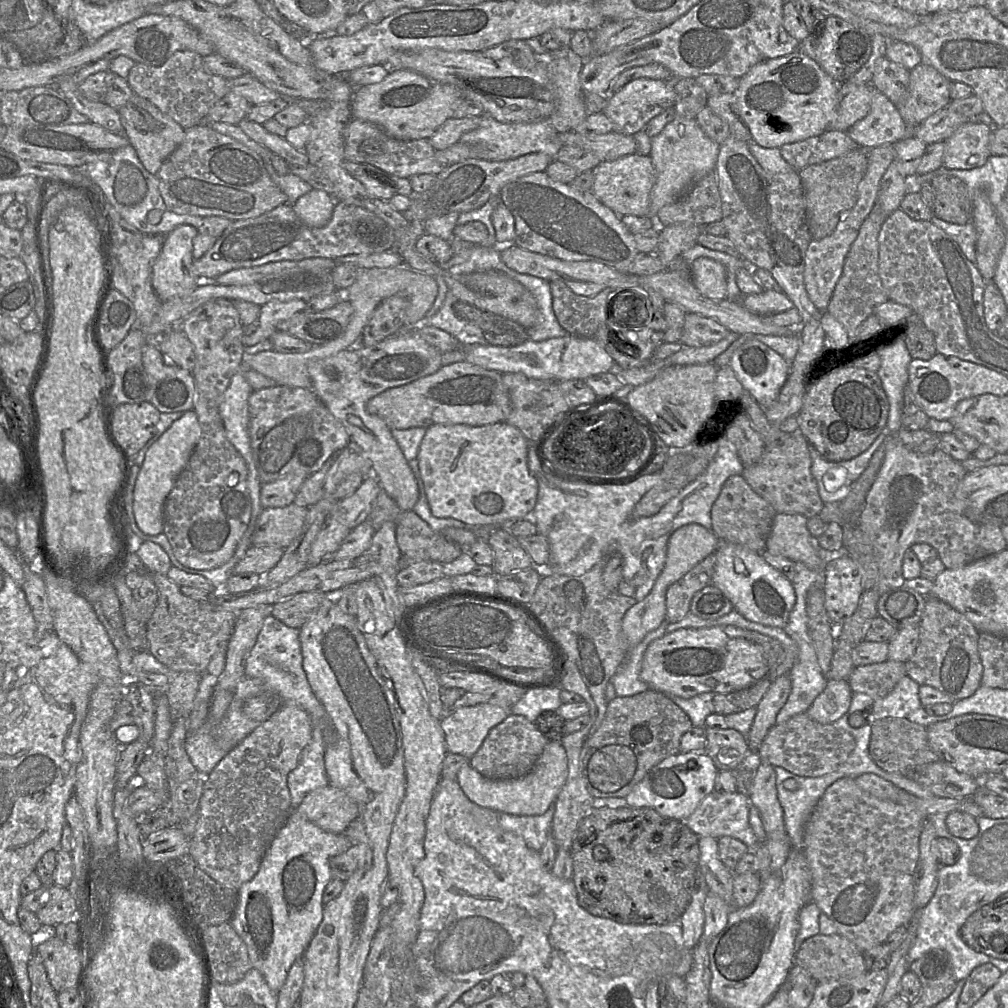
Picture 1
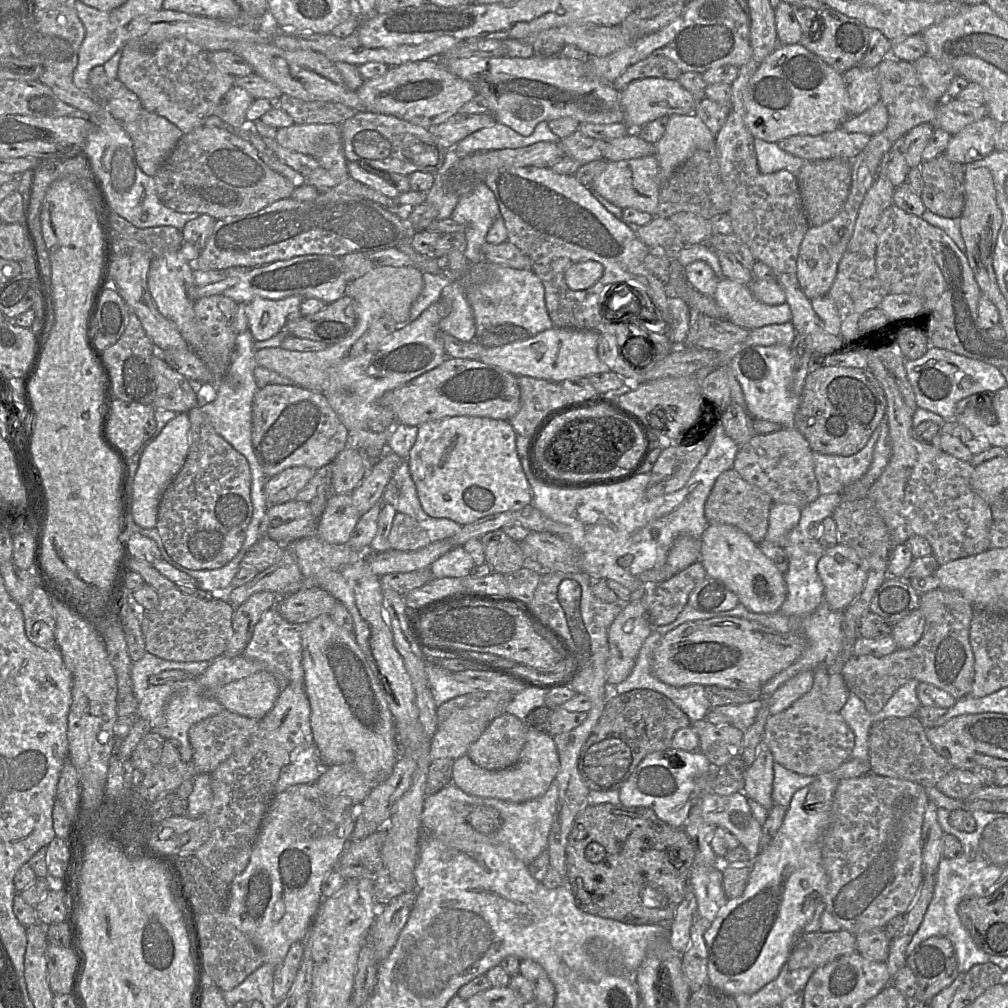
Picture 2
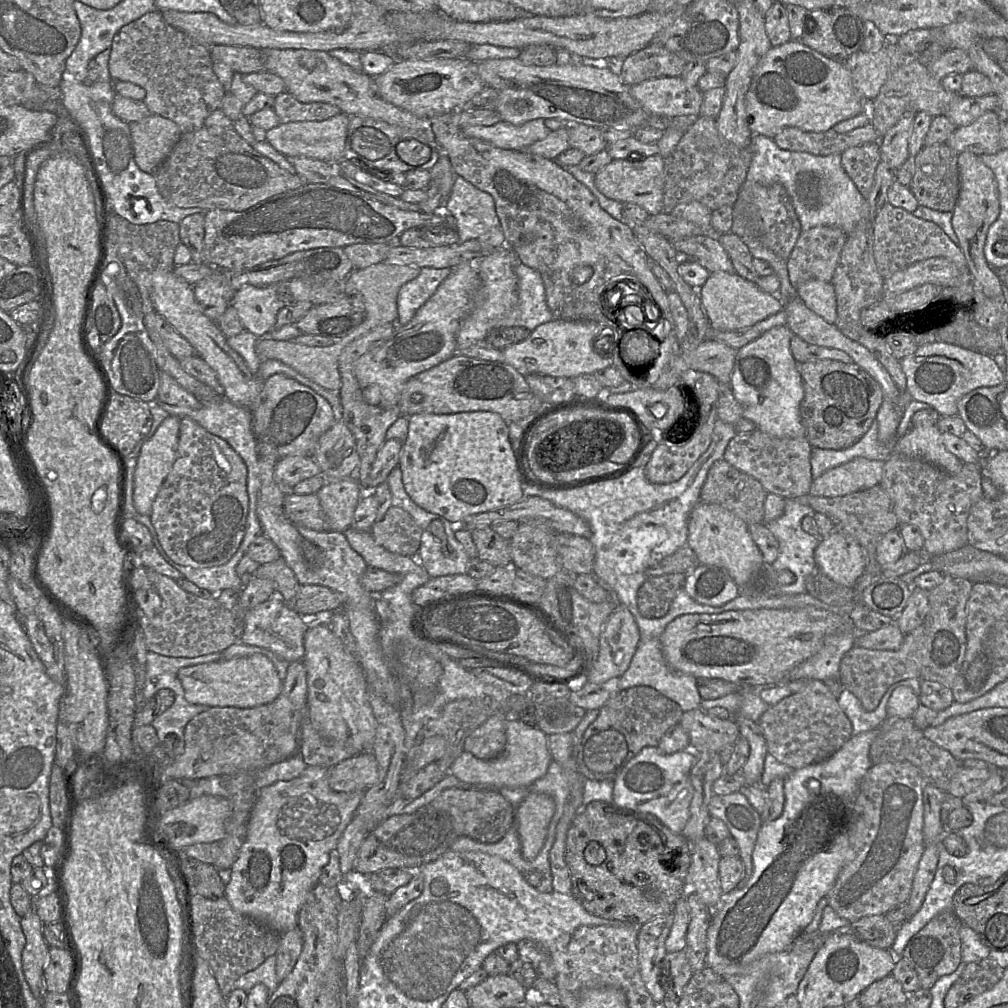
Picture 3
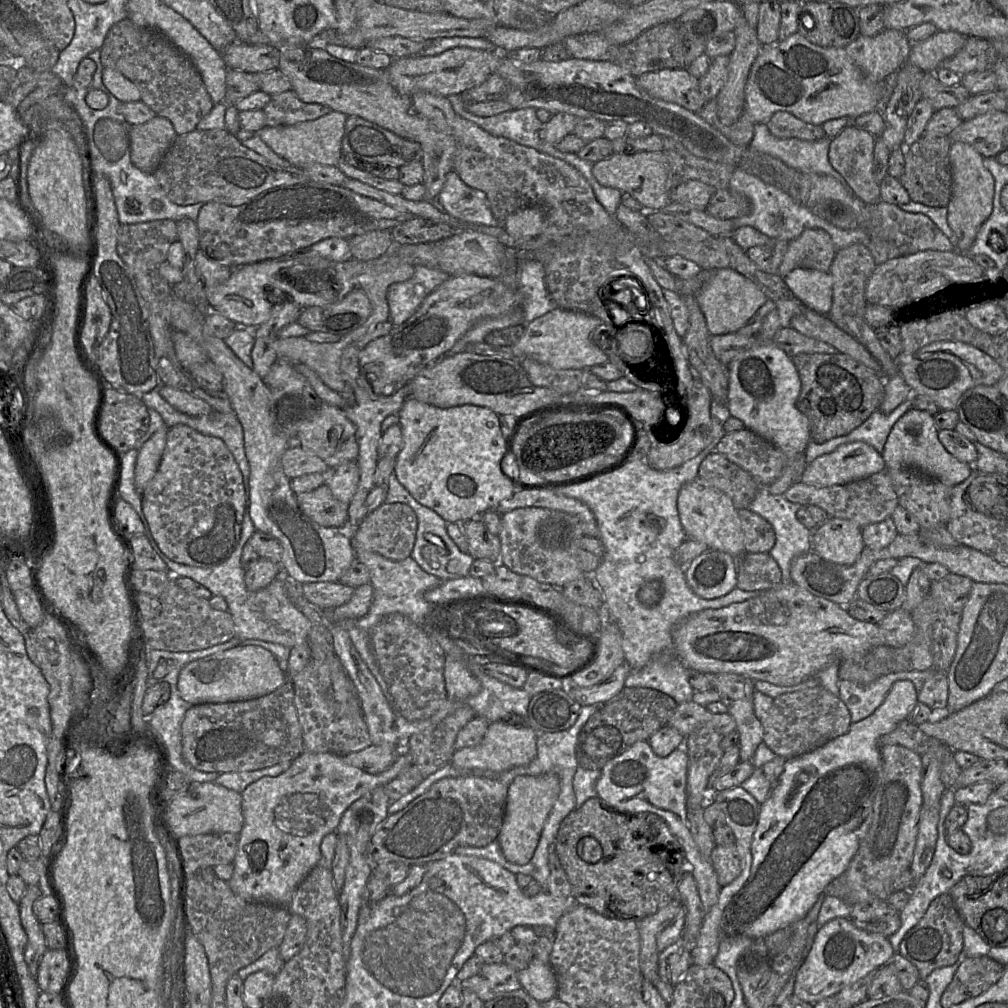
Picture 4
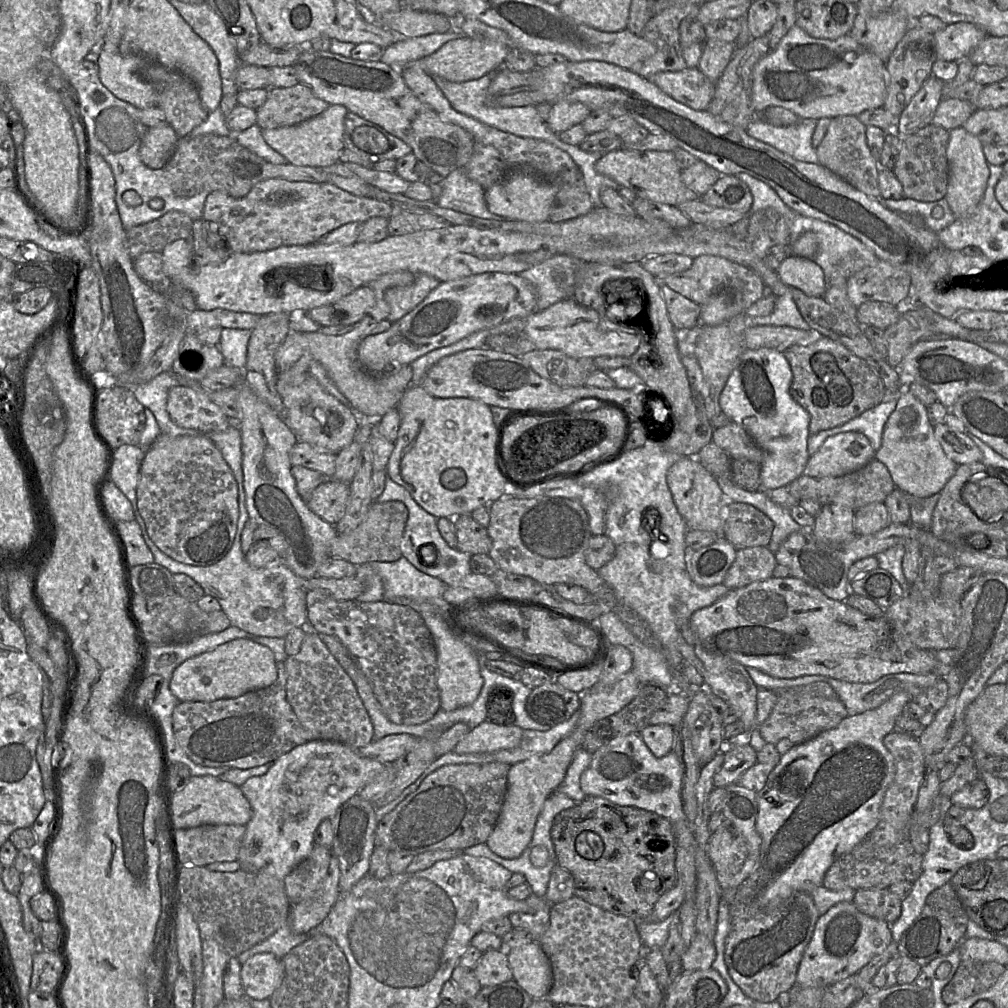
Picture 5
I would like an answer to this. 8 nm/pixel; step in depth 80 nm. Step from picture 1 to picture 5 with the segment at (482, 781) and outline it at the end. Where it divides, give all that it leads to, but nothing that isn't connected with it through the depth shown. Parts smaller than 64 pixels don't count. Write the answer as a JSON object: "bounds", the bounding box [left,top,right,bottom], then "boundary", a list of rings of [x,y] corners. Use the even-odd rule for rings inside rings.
{"bounds":[454,721,523,754],"boundary":[[[485,721],[465,735],[454,748],[457,754],[486,753],[509,750],[520,745],[523,729]]]}

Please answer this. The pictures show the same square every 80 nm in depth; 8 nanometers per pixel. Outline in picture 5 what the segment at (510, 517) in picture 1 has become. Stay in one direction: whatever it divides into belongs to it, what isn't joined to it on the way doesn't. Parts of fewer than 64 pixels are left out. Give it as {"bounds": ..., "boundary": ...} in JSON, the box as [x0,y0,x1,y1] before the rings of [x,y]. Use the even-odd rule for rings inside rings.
{"bounds":[386,384,512,518],"boundary":[[[412,384],[402,395],[398,410],[400,427],[386,473],[406,488],[428,513],[436,518],[470,515],[475,509],[490,505],[506,494],[507,484],[512,487],[510,476],[501,470],[498,462],[502,453],[501,429],[495,425],[489,405],[466,397],[435,397],[420,384]]]}

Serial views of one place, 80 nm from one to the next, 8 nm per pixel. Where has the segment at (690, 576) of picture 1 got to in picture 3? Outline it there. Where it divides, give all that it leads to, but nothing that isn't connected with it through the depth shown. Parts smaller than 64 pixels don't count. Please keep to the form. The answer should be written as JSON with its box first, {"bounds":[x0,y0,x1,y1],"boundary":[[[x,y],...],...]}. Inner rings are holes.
{"bounds":[637,573,686,618],"boundary":[[[686,573],[647,577],[637,594],[640,614],[646,618],[664,617],[685,580]]]}

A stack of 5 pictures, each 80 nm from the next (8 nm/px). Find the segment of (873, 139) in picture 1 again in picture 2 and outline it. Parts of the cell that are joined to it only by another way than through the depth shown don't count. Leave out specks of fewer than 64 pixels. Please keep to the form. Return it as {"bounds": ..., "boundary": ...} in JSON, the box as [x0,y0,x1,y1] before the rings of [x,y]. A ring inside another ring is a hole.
{"bounds":[839,100,887,136],"boundary":[[[878,100],[865,112],[859,115],[850,116],[839,128],[847,133],[865,133],[868,136],[872,136],[884,130],[887,123],[887,108]]]}

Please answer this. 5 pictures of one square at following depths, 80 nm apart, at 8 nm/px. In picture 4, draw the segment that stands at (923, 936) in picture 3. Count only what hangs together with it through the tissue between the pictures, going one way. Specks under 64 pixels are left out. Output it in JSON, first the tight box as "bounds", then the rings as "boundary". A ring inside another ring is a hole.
{"bounds":[898,894,964,980],"boundary":[[[942,894],[930,903],[922,919],[905,935],[898,954],[914,964],[919,971],[920,979],[926,980],[934,970],[956,963],[963,951],[964,925],[951,894]]]}

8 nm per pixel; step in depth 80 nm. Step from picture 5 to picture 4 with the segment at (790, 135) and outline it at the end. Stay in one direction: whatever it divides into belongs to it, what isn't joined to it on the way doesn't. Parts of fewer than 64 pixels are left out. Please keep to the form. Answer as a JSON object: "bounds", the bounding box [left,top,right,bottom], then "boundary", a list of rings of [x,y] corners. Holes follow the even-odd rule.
{"bounds":[749,123,846,185],"boundary":[[[757,123],[754,124],[753,138],[749,147],[777,157],[794,169],[829,175],[846,185],[843,177],[829,162],[828,151],[830,140],[830,138],[826,137],[815,141],[806,141],[798,138],[778,138],[769,131],[767,124]]]}

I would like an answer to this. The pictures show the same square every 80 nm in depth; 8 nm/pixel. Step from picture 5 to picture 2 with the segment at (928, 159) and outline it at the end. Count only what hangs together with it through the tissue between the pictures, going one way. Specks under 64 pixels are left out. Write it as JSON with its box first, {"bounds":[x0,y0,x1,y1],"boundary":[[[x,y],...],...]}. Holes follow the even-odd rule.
{"bounds":[919,153,965,219],"boundary":[[[945,153],[919,165],[923,179],[920,198],[926,209],[944,218],[960,219],[965,204],[964,165],[949,160]]]}

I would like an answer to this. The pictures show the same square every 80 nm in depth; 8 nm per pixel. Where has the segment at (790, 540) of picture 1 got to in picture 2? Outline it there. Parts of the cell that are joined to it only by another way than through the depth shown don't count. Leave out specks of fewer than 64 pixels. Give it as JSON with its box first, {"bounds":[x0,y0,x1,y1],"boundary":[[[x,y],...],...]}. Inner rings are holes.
{"bounds":[765,502,801,548],"boundary":[[[773,502],[765,539],[781,548],[785,546],[788,533],[799,523],[800,512],[801,509],[797,506]]]}

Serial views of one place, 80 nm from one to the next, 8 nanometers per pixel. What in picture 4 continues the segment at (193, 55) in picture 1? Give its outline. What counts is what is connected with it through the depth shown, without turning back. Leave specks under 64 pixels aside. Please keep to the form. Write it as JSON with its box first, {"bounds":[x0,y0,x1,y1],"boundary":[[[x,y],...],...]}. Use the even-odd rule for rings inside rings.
{"bounds":[100,19,215,136],"boundary":[[[124,19],[110,28],[100,52],[104,68],[116,69],[131,80],[141,92],[141,101],[154,111],[157,116],[167,118],[174,126],[177,136],[196,130],[199,122],[215,106],[199,71],[191,59],[159,31],[139,27],[131,20]]]}

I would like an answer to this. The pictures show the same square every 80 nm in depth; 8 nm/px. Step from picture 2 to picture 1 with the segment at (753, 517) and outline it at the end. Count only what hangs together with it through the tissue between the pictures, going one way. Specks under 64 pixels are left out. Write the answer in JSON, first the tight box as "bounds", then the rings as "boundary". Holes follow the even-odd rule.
{"bounds":[711,475,777,554],"boundary":[[[740,475],[730,476],[711,508],[711,530],[722,541],[741,545],[762,554],[767,550],[767,539],[777,512],[759,496]]]}

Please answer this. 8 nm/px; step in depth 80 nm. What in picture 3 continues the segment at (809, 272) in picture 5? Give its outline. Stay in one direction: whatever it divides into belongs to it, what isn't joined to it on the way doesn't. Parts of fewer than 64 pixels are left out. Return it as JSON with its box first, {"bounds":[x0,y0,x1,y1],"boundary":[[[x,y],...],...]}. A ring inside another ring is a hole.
{"bounds":[796,280,837,324],"boundary":[[[809,280],[802,283],[796,294],[811,311],[830,324],[837,318],[836,296],[830,282]]]}

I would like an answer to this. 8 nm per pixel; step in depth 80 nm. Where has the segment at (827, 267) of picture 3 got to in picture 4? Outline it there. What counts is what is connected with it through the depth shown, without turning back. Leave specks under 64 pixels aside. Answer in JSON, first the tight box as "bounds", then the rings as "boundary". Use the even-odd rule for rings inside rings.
{"bounds":[778,229,837,279],"boundary":[[[806,229],[790,242],[778,274],[784,279],[790,271],[796,268],[830,272],[836,253],[837,248],[825,230]]]}

